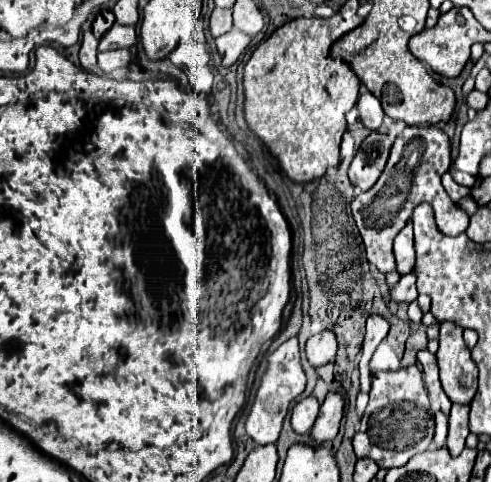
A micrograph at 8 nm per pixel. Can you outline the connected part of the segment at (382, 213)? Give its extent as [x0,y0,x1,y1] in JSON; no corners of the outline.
[351,127,469,273]

